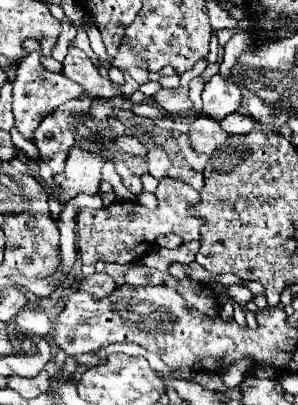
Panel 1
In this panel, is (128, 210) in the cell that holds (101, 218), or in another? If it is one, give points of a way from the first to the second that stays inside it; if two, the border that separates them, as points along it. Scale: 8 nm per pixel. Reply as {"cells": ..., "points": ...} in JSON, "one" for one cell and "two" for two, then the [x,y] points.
{"cells":"one","points":[[104,224]]}

